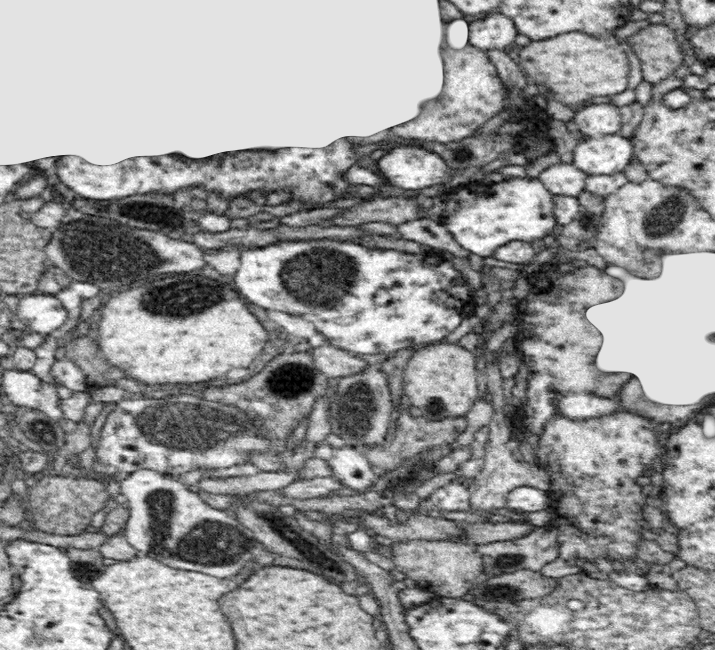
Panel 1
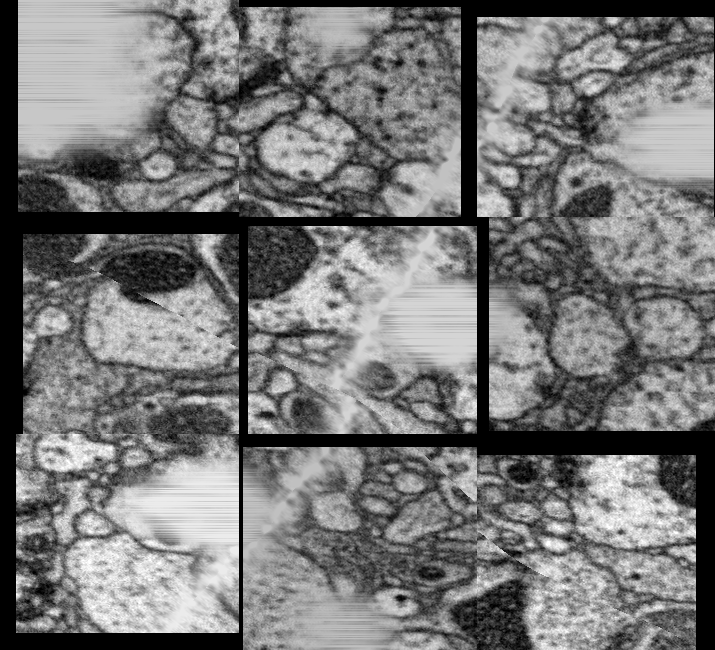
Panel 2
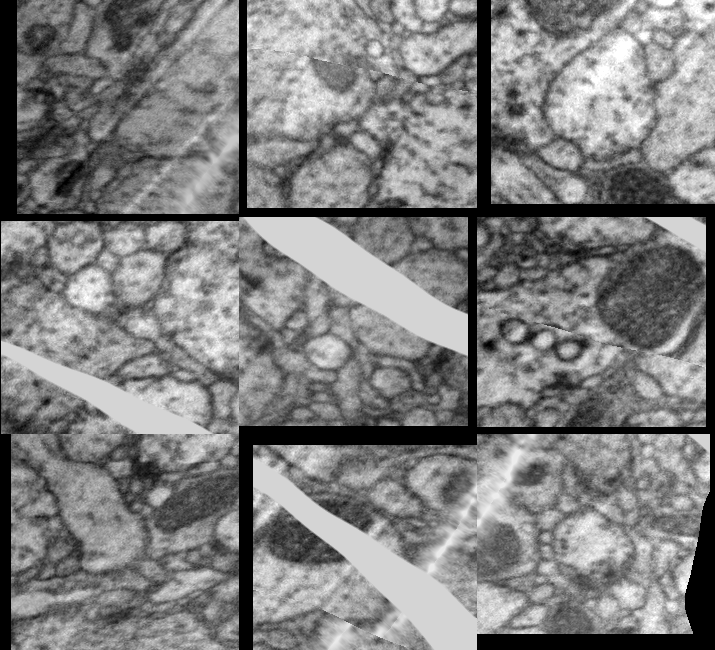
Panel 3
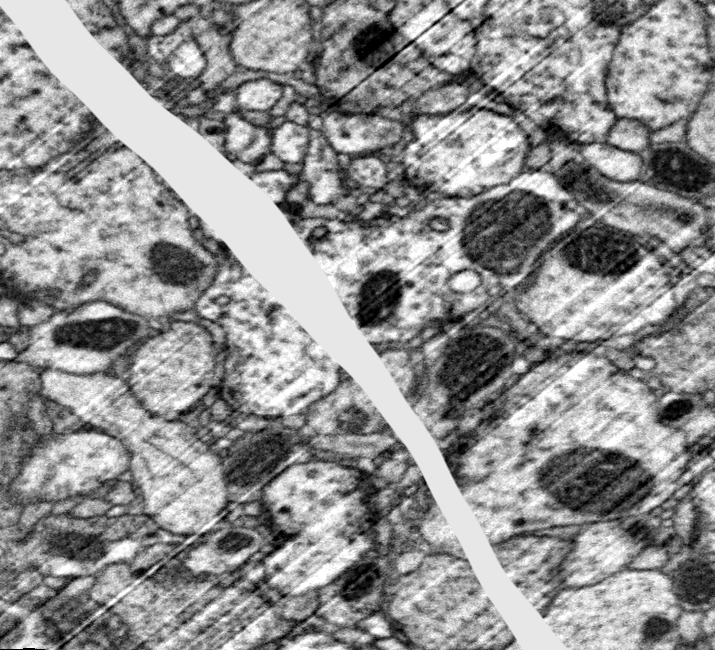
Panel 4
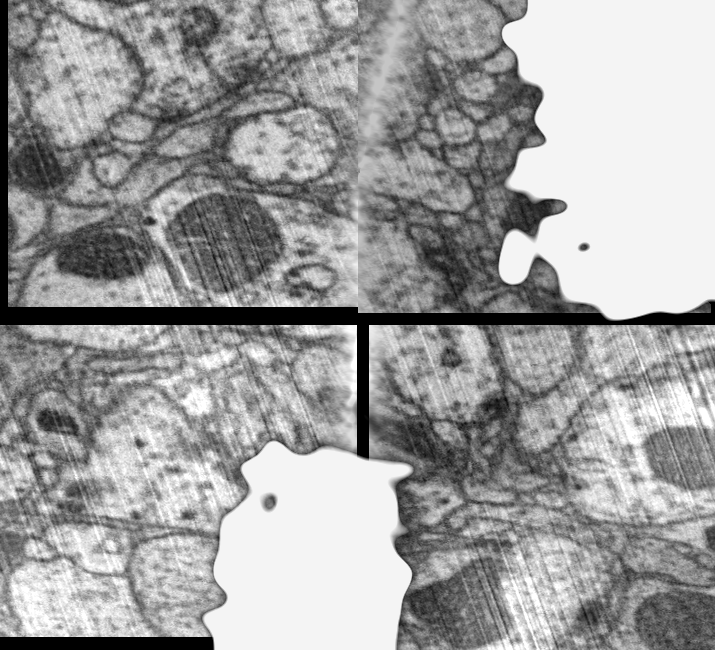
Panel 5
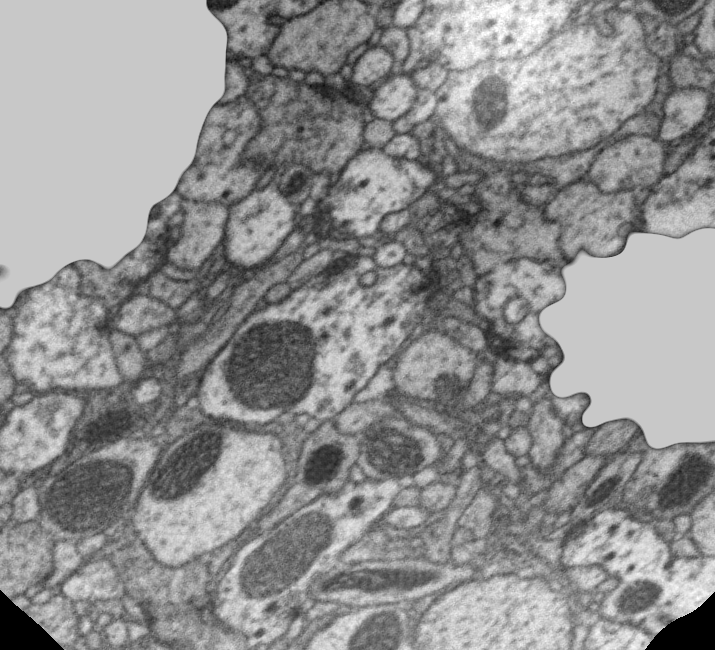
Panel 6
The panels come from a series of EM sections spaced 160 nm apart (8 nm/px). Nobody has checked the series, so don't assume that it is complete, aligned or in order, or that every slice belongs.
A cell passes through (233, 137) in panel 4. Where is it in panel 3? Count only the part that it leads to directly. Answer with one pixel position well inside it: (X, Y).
(402, 9)

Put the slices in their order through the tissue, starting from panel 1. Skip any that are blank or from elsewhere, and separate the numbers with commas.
1, 6, 2, 5, 3, 4

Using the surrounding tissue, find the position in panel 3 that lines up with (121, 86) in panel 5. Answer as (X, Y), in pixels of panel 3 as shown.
(558, 113)

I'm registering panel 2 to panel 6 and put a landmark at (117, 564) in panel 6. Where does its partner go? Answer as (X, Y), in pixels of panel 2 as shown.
(42, 318)

